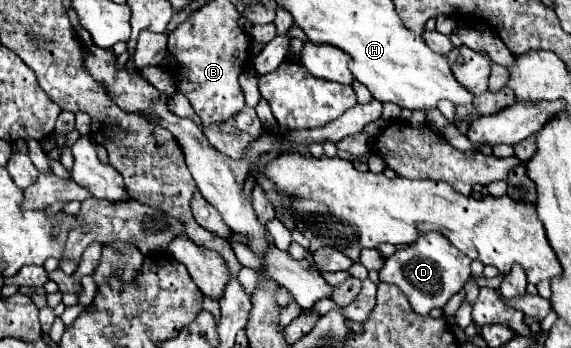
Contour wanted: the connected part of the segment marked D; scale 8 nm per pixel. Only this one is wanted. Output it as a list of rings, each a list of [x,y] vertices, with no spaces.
[[[427,232],[415,244],[397,250],[391,258],[385,260],[385,266],[379,272],[379,280],[395,284],[411,302],[417,314],[429,314],[433,308],[443,308],[453,294],[457,294],[471,276],[471,260],[447,242],[445,236],[437,232]]]

